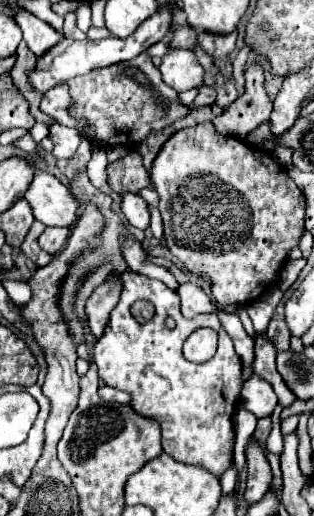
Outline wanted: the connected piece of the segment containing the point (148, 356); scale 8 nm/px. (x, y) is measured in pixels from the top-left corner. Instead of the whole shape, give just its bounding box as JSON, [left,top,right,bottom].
[94,270,244,478]

